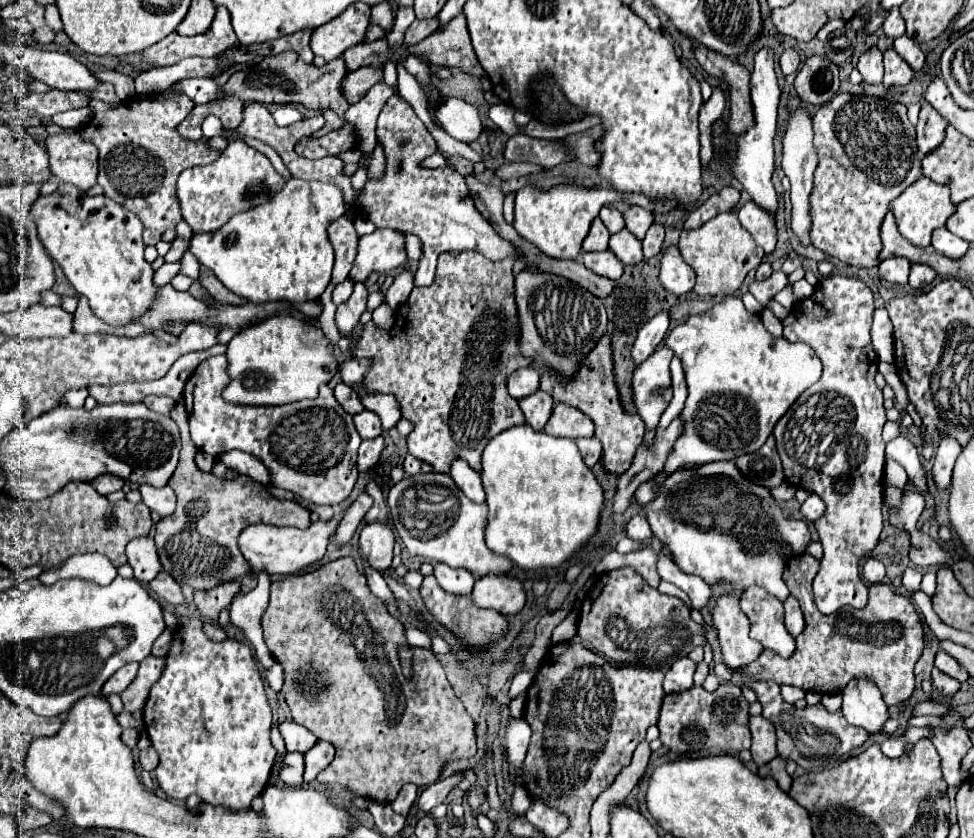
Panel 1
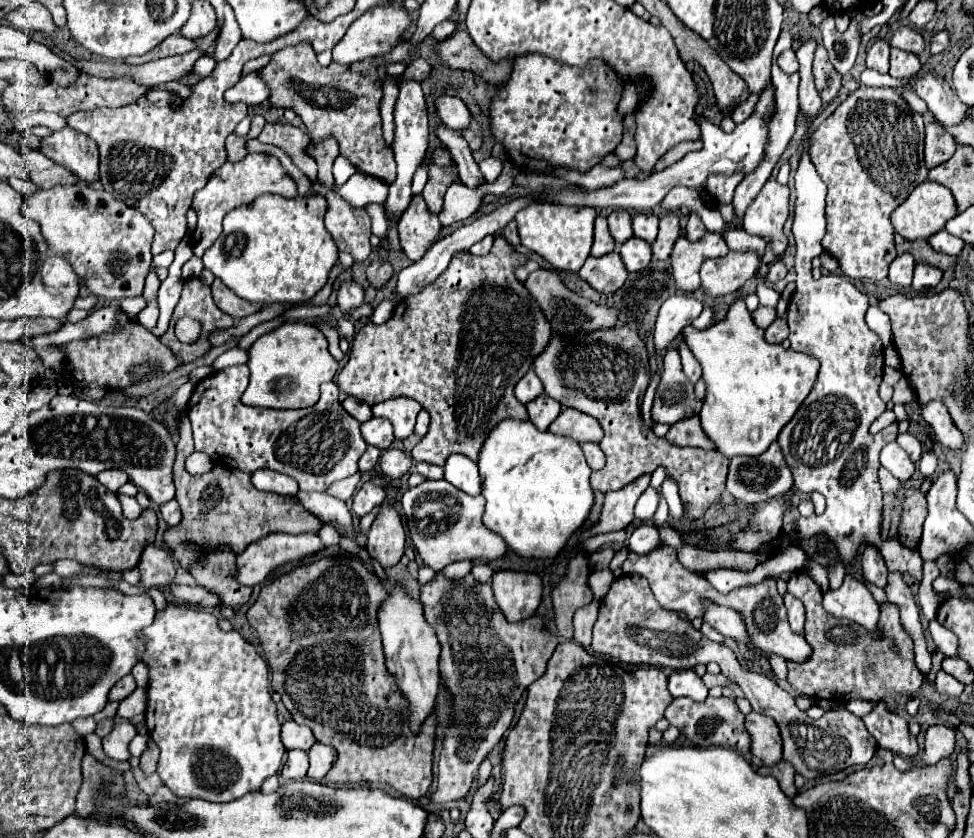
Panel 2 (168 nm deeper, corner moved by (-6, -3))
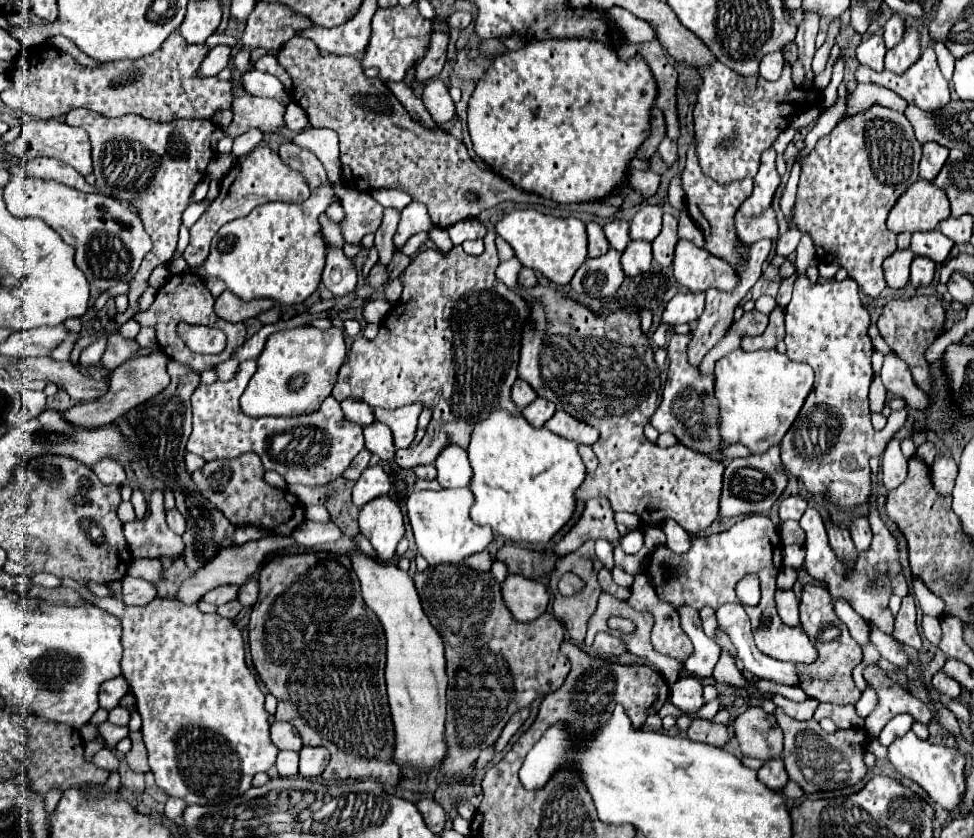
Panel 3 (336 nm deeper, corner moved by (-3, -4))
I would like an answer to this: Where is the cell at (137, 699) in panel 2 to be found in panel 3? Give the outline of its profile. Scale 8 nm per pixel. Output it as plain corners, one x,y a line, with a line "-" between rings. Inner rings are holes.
115,707
115,709
109,711
109,721
113,725
123,725
125,727
129,723
129,711
123,709
123,707

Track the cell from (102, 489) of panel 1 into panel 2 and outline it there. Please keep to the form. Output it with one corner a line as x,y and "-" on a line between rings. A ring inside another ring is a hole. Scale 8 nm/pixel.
106,470
106,472
100,472
96,478
98,478
100,484
104,484
110,492
118,492
118,488
128,482
128,474
126,474
126,472
120,472
120,470

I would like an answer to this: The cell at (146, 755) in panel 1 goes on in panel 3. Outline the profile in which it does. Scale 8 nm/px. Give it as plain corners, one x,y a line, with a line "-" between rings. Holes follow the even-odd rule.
131,731
129,733
129,739
133,743
131,751
125,755
129,767
137,773
147,773
149,771
149,765
147,765
147,749
143,745
143,739
141,739
141,733
139,731

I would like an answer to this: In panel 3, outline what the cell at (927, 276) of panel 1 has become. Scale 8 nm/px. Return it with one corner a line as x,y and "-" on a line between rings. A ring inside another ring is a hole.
915,257
911,263
911,285
915,289
927,287
933,281
935,275
935,263
927,257

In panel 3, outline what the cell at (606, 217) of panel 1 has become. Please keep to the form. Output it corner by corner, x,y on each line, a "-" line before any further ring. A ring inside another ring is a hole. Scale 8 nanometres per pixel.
613,219
609,221
605,227
603,227
605,235
607,235
607,241
613,249
617,249
619,253
625,251
627,243
631,241
629,239
629,223
627,221
621,221
621,219

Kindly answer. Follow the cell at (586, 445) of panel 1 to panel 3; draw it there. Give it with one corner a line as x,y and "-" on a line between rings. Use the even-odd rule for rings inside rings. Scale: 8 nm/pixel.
579,445
579,455
581,455
581,459
583,459
583,465
585,465
587,473
591,473
593,469
597,469
597,457
595,457
595,453
591,451
591,447

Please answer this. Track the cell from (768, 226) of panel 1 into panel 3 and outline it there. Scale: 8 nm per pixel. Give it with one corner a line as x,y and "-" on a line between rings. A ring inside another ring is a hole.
765,149
765,153
761,153
761,165
755,175
753,195
749,197
749,201
745,201
745,205
741,205
739,211
747,215
761,215
765,209
771,207
771,199
777,187
779,187
779,173
775,169
775,151

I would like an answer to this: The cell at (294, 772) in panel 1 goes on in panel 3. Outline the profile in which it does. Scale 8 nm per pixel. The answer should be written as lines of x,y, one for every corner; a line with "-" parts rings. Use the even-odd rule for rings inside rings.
279,751
275,767
277,767
281,777
297,775
297,765
299,765
299,753
295,753
295,751

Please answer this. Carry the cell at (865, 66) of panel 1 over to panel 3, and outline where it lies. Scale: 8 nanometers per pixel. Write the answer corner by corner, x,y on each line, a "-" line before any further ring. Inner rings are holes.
871,35
865,37
859,47
857,47
857,59
861,65
869,65
875,71
883,71
883,57
885,57
885,43
883,37
879,35

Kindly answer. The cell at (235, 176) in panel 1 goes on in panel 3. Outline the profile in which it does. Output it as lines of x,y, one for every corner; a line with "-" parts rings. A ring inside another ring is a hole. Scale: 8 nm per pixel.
255,147
245,159
241,159
241,163
235,167
237,173
235,177
225,179
221,185
221,191
217,195
217,199
211,203
209,211
203,213
199,217
199,221
191,227
191,241
187,245
187,249
183,251
183,259
187,261
189,267
201,267
209,255
209,245
213,235
229,221
245,217
251,209
255,209
257,205
269,203
269,201
285,201
285,203
303,203
311,191
309,185
305,183
305,177
291,169
289,165
285,165
281,161
281,157
271,151
269,147

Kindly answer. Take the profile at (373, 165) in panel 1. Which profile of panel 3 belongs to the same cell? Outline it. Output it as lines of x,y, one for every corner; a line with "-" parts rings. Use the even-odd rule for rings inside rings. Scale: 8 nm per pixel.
417,3
409,7
389,7
389,9
379,9
373,17
373,35
369,41
369,49
363,57
363,67
379,67
381,69
381,79
393,79
393,81
403,81
407,71
417,65
427,49
429,49
429,37
433,29
425,17
421,17

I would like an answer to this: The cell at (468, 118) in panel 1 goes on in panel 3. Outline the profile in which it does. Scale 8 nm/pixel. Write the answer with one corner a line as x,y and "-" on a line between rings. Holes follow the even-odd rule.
439,77
427,81
421,99
435,123
447,123
455,117
455,103
449,95
449,87

